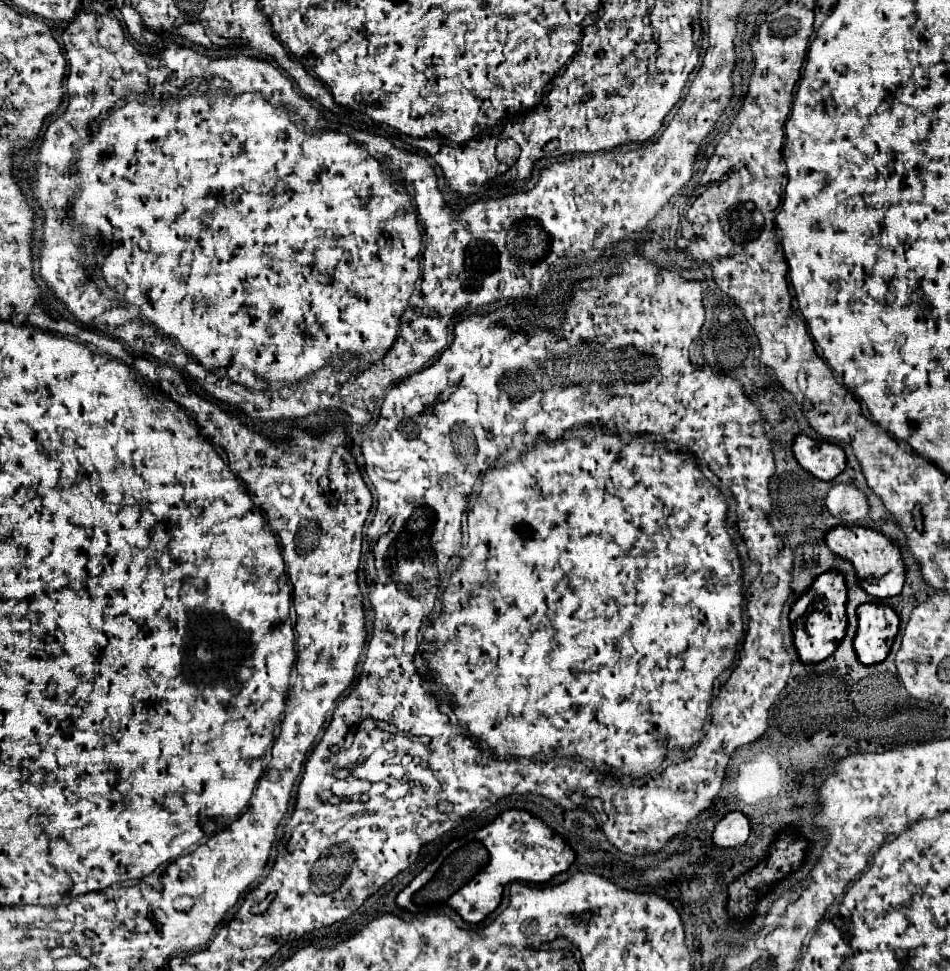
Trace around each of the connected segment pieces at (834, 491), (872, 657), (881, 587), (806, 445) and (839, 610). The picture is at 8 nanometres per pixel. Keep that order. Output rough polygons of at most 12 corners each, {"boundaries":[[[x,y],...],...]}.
{"boundaries":[[[853,484],[833,486],[827,508],[843,524],[869,514],[867,496]],[[887,604],[859,608],[855,650],[863,664],[883,662],[899,632]],[[873,528],[827,534],[853,564],[861,588],[881,600],[901,594],[901,548]],[[795,438],[797,462],[819,480],[837,478],[847,464],[837,444]],[[821,574],[793,604],[795,648],[817,664],[847,630],[847,586]]]}

